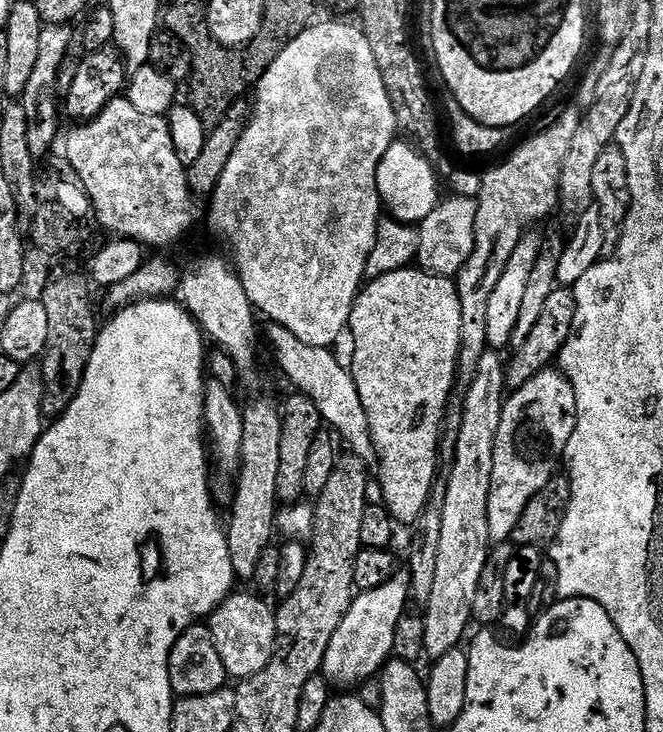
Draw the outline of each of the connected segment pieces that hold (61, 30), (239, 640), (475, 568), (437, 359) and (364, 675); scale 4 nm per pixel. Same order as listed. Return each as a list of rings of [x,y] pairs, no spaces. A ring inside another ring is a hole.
[[[45,24],[42,38],[38,38],[38,59],[22,97],[26,110],[26,142],[30,146],[30,154],[34,158],[46,155],[55,146],[56,135],[60,132],[62,97],[56,92],[58,70],[62,66],[62,58],[66,58],[66,50],[70,50],[73,35],[73,29],[69,25]]]
[[[251,591],[239,592],[222,601],[211,616],[207,617],[206,623],[214,638],[218,658],[222,658],[222,666],[226,666],[229,677],[242,681],[266,670],[271,662],[276,652],[276,614],[273,605],[264,601],[267,599]]]
[[[489,350],[482,354],[478,370],[472,380],[467,381],[468,393],[464,396],[464,408],[460,412],[460,431],[456,434],[456,453],[450,461],[452,468],[446,473],[446,502],[442,506],[442,539],[438,546],[438,570],[434,573],[434,590],[430,590],[430,602],[423,609],[424,656],[433,661],[451,648],[460,648],[468,624],[473,623],[472,607],[478,578],[488,561],[490,541],[488,539],[488,519],[486,506],[490,502],[490,474],[494,474],[494,438],[498,434],[498,422],[502,418],[505,389],[505,361],[500,361],[501,353]]]
[[[407,266],[396,269],[392,273],[382,274],[376,279],[369,279],[363,285],[362,291],[357,296],[352,313],[348,319],[347,331],[352,332],[352,344],[356,349],[352,352],[352,364],[350,371],[352,380],[356,383],[358,398],[362,398],[362,406],[366,410],[366,418],[370,422],[370,434],[372,445],[376,448],[378,469],[380,468],[380,488],[384,491],[382,503],[392,515],[397,525],[415,525],[416,521],[428,507],[428,498],[432,493],[432,486],[438,479],[436,464],[438,465],[438,453],[440,450],[440,438],[442,429],[446,424],[446,413],[449,411],[448,399],[452,396],[452,387],[458,384],[458,365],[460,363],[460,327],[462,326],[462,302],[458,302],[458,290],[456,281],[450,276],[436,276],[432,272],[425,272],[419,266]]]
[[[406,568],[397,569],[390,582],[353,597],[350,610],[330,638],[326,654],[323,655],[320,675],[330,689],[336,692],[355,691],[383,669],[393,655],[394,634],[398,622],[407,613],[406,606],[410,604],[410,599],[410,576]]]

